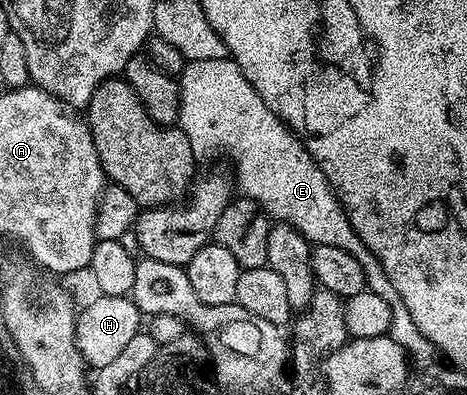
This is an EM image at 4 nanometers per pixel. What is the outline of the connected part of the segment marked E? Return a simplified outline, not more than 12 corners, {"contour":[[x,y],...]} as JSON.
{"contour":[[233,59],[191,60],[177,124],[198,161],[310,245],[339,246],[418,369],[438,359],[303,141]]}

